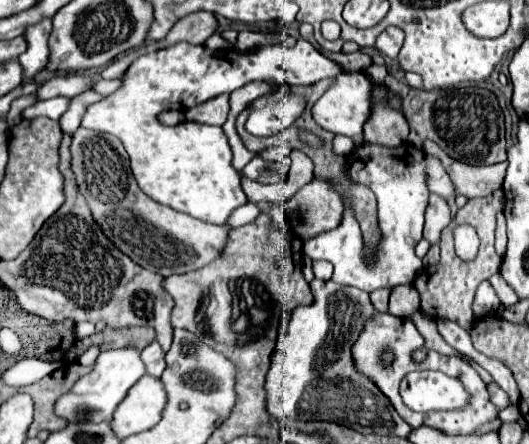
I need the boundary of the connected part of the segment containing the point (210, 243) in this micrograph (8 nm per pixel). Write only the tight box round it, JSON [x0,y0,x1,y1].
[69,129,229,277]

